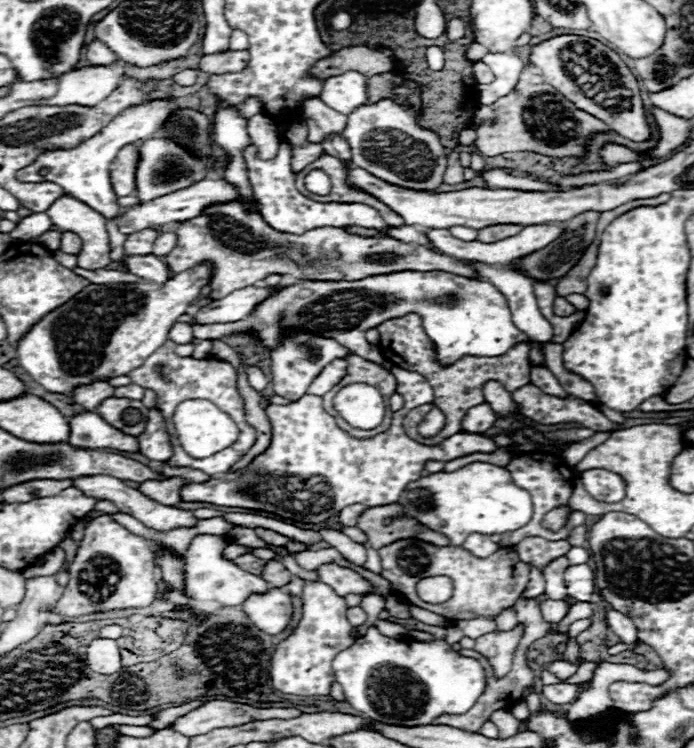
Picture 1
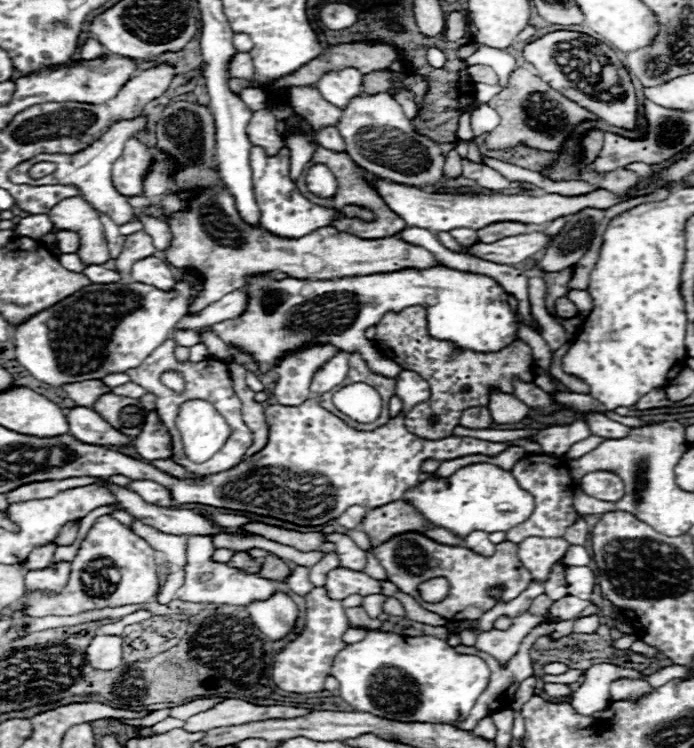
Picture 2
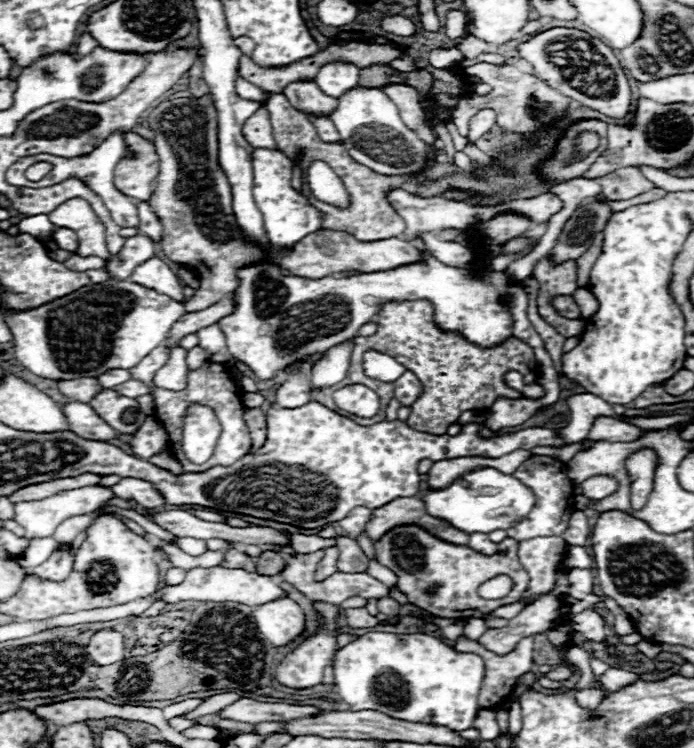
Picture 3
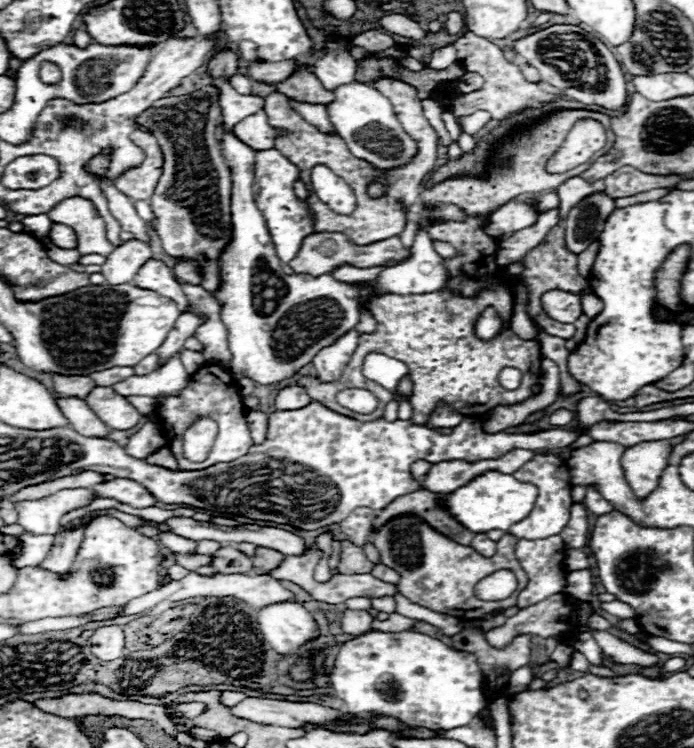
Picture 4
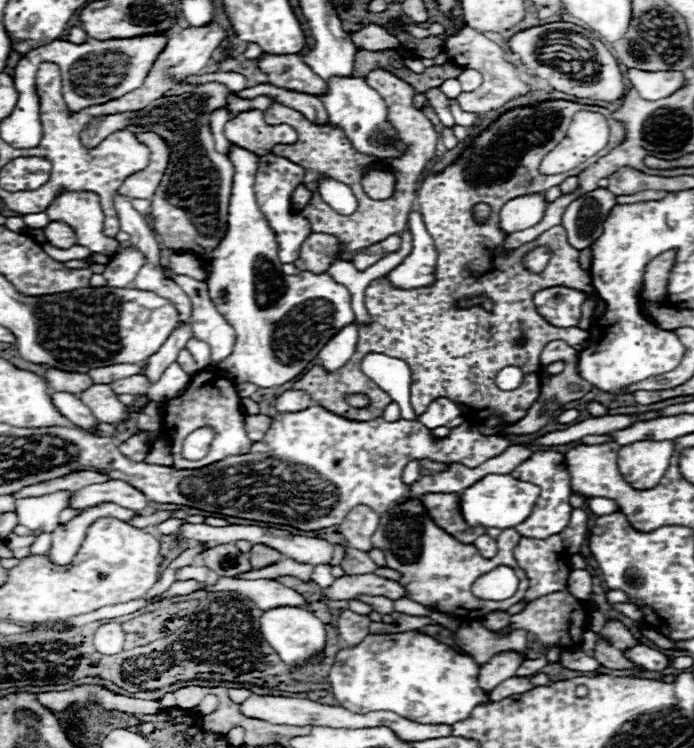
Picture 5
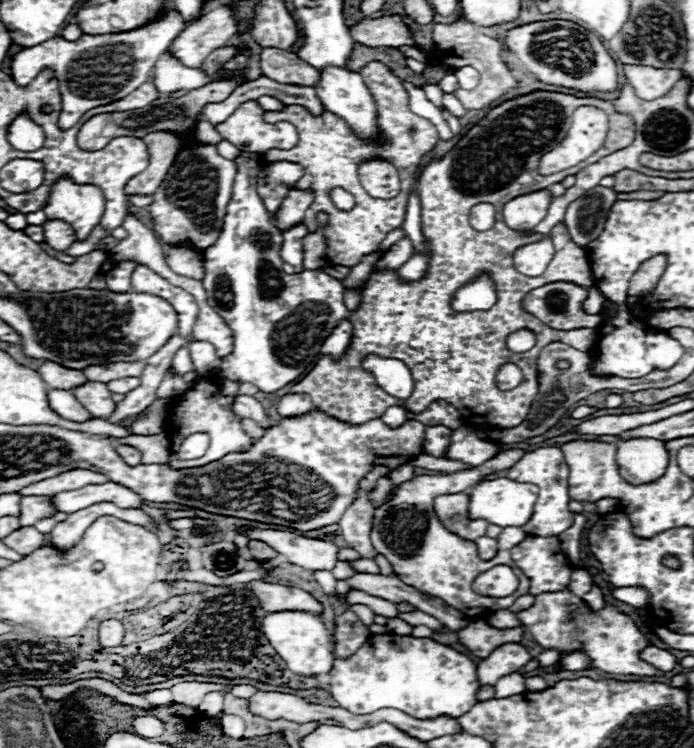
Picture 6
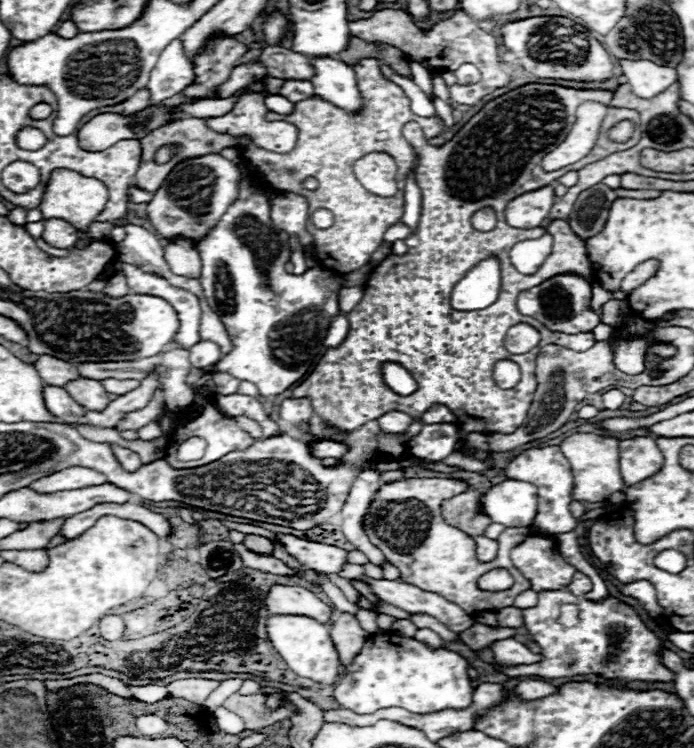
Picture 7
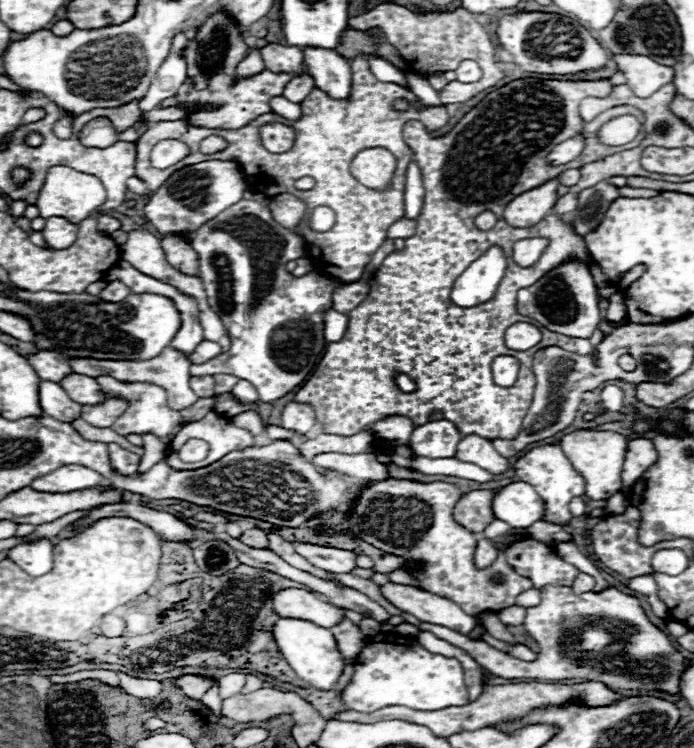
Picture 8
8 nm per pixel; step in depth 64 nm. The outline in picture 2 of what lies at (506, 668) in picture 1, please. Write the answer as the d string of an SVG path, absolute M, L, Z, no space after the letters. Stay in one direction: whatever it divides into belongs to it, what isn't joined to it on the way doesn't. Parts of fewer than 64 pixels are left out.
M546 594L538 596L526 612L512 620L512 626L508 630L482 632L476 640L476 648L496 656L498 660L508 660L510 656L516 654L526 634L530 634L530 630L536 628L546 618L552 604L554 600L550 600Z

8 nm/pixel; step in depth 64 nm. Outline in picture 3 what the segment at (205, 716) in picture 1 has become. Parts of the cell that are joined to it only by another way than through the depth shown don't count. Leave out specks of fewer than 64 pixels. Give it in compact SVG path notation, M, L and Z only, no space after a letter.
M240 698L238 702L220 710L224 718L238 720L238 722L290 722L298 718L310 718L320 714L322 710L316 706L296 706L296 704L282 704L282 702L258 702L252 698Z

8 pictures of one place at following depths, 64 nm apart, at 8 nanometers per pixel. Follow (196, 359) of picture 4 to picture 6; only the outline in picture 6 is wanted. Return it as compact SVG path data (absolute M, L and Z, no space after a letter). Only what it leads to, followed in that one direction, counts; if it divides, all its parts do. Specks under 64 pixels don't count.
M180 348L180 350L176 352L176 356L172 358L172 370L174 370L176 374L186 374L186 372L192 372L192 370L194 370L188 348Z

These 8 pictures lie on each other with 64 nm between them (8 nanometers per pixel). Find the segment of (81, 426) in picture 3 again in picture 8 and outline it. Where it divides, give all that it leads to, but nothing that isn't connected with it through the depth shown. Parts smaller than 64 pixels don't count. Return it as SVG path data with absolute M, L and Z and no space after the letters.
M40 380L38 400L44 416L52 416L62 422L72 422L80 418L82 406L70 400L68 394L60 388L60 384L48 384L46 380Z

